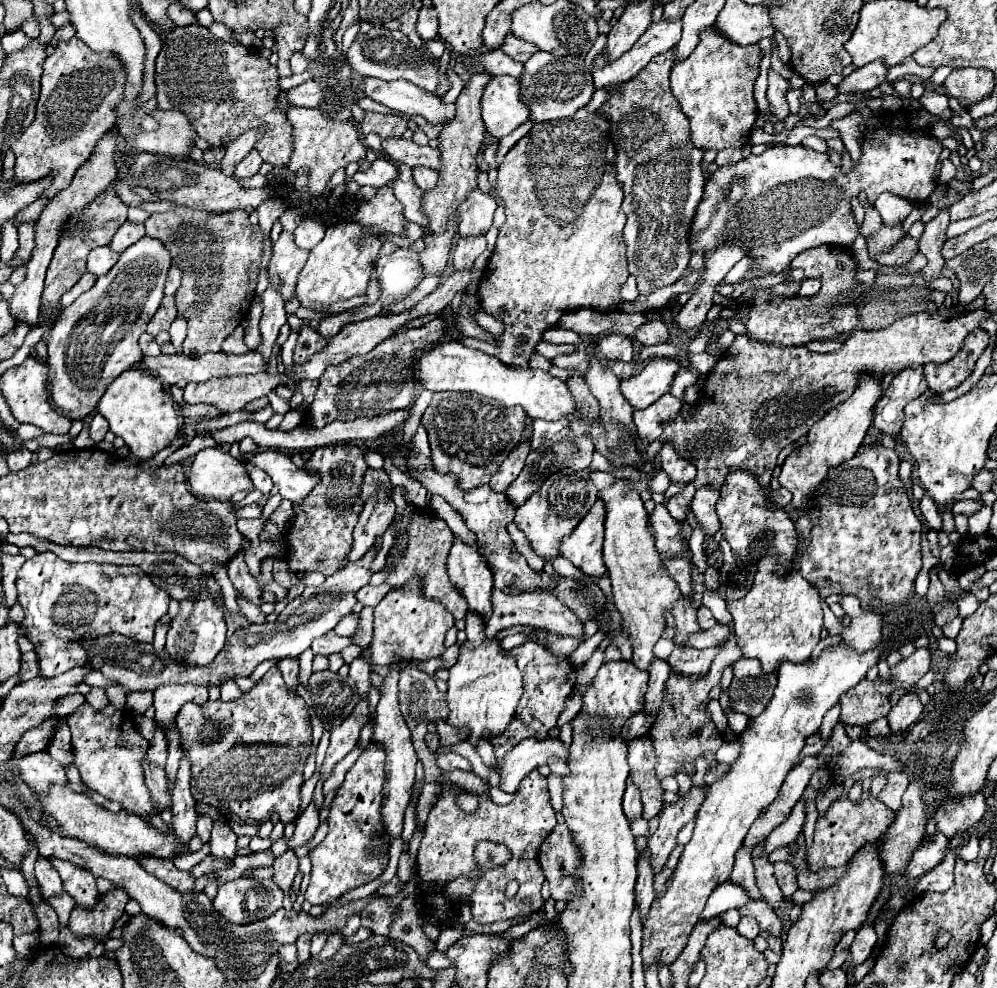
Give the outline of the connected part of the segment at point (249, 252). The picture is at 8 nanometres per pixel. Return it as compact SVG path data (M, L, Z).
M176 208L172 212L152 214L146 222L146 234L158 238L172 254L172 264L182 270L182 284L176 290L178 314L188 322L188 334L182 344L182 352L196 358L204 352L222 352L222 342L246 320L248 308L256 296L256 284L260 276L260 262L264 252L264 232L258 226L250 226L248 214L244 210L234 210L228 214L206 214L202 210Z

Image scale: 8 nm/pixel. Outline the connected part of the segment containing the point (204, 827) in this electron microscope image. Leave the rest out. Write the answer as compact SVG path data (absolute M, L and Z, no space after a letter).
M198 814L197 816L197 834L203 843L207 843L210 838L213 820L207 814Z

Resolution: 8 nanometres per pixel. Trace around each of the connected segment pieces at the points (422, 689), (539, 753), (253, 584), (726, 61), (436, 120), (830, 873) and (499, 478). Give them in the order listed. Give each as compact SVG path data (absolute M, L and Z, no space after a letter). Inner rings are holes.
M408 660L408 666L400 672L400 710L404 714L404 720L412 732L412 740L414 740L414 748L418 758L424 764L424 782L438 782L438 778L442 776L442 770L436 766L436 756L428 752L426 744L424 744L424 736L426 736L426 726L436 720L436 718L446 718L448 716L448 706L444 700L444 694L436 688L436 682L432 676L428 676L424 670L416 668L412 660Z
M548 736L544 740L528 738L524 742L520 742L502 760L502 768L496 766L496 770L502 778L502 790L514 792L526 774L530 774L538 766L546 764L548 758L552 758L552 756L568 762L570 746L566 746L560 738L552 738L552 736Z
M240 550L240 554L236 554L236 558L232 558L232 562L226 562L226 570L228 570L228 576L234 584L234 588L246 596L248 600L252 600L254 604L260 604L260 594L262 594L262 588L258 586L258 582L252 578L252 574L248 572L248 566L244 562L244 550Z
M714 28L700 34L700 44L696 50L672 68L670 84L674 98L680 102L682 112L690 120L690 140L700 150L720 152L724 148L740 150L754 128L756 122L756 102L754 102L754 82L756 66L760 62L758 46L738 46L728 42Z
M364 78L362 82L364 96L372 100L404 112L408 116L422 116L428 124L448 124L454 118L454 104L444 104L440 96L430 94L416 86L414 82L384 82L380 78Z
M848 866L842 868L826 868L820 872L798 872L798 886L804 890L822 890L838 882L838 878L848 870Z
M528 418L528 426L524 430L524 442L520 442L520 446L516 446L516 450L512 450L512 454L508 454L508 458L502 462L498 472L492 476L490 488L494 492L504 492L522 472L526 456L530 452L530 436L532 436L532 418Z

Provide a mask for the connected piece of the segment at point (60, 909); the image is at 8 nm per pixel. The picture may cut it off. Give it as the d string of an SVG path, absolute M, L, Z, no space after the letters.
M64 892L64 894L58 896L58 898L50 898L50 904L54 906L56 914L60 916L60 924L62 924L62 926L68 926L68 916L70 916L72 908L76 906L76 902L72 902L72 898Z

